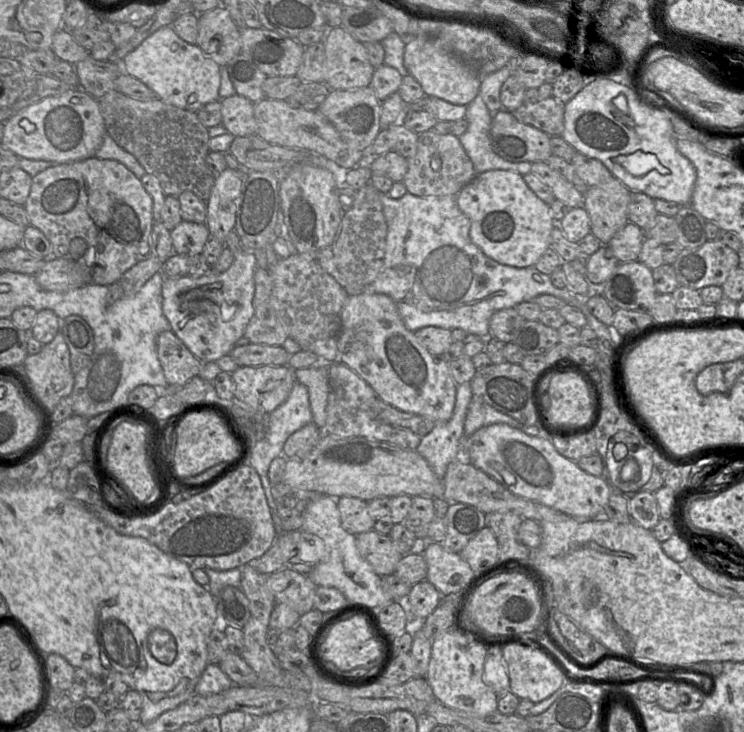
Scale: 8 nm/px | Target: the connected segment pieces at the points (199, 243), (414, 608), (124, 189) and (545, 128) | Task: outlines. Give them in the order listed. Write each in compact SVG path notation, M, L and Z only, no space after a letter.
M183 220L171 231L172 245L175 253L188 257L202 254L211 234L204 223Z
M429 581L411 586L404 603L415 620L425 620L441 603L443 595Z
M94 156L49 167L32 177L30 193L24 208L30 225L41 230L50 241L52 257L71 259L72 241L76 238L86 241L88 249L83 257L77 260L85 272L86 284L109 286L120 281L132 266L151 256L150 236L154 224L152 197L141 180L119 161Z
M554 96L536 103L523 103L512 112L521 123L531 125L549 136L561 136L564 130L565 103Z

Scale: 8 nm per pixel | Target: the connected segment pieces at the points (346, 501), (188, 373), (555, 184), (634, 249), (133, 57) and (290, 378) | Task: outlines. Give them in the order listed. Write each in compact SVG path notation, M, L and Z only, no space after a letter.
M343 496L337 499L342 526L351 534L359 535L374 529L376 520L370 515L368 502Z
M172 330L158 335L157 354L168 385L184 385L198 376L202 368L203 363Z
M547 162L532 163L531 173L534 173L551 188L556 199L564 202L570 208L583 207L585 193L579 191L559 172L549 167Z
M627 222L609 241L614 256L620 263L637 261L645 240L645 232L632 222Z
M171 25L161 27L127 54L122 72L147 85L164 103L190 112L198 113L206 104L221 100L220 66L197 45L182 40Z
M288 365L239 366L231 376L235 384L235 401L265 413L271 413L284 403L296 382L294 370Z

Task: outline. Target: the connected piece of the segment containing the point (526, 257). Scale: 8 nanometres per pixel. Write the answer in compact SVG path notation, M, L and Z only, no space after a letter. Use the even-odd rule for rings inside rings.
M490 170L477 174L458 194L459 209L470 220L470 238L483 253L496 262L512 267L535 266L551 247L551 233L557 225L550 205L542 201L525 183L523 175L506 170Z

